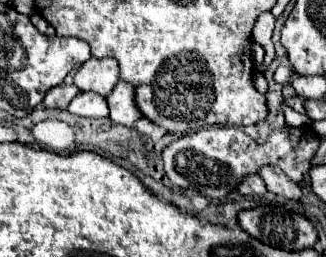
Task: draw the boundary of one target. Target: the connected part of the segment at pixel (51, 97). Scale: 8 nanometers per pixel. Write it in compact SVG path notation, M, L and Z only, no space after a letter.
M58 85L54 89L50 89L44 97L44 107L48 109L66 109L68 103L78 95L78 87L76 85Z

